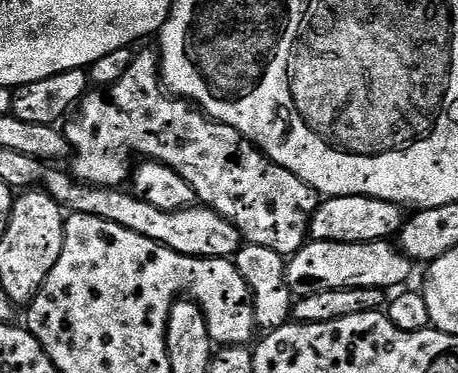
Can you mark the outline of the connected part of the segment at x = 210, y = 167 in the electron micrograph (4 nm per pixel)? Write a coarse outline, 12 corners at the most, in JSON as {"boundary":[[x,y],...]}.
{"boundary":[[155,50],[89,90],[70,174],[177,171],[244,243],[291,257],[321,196],[169,94]]}

